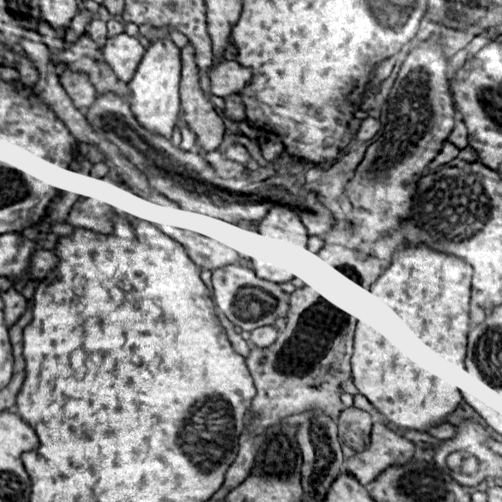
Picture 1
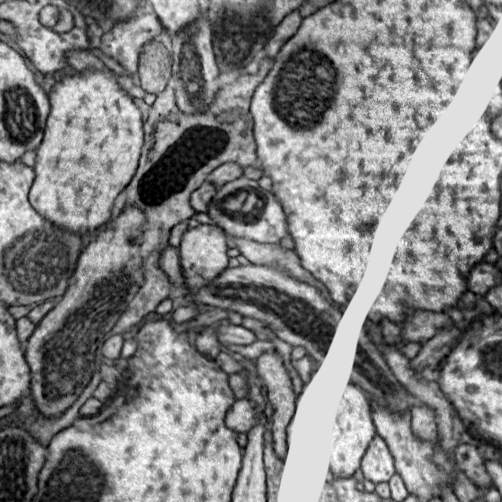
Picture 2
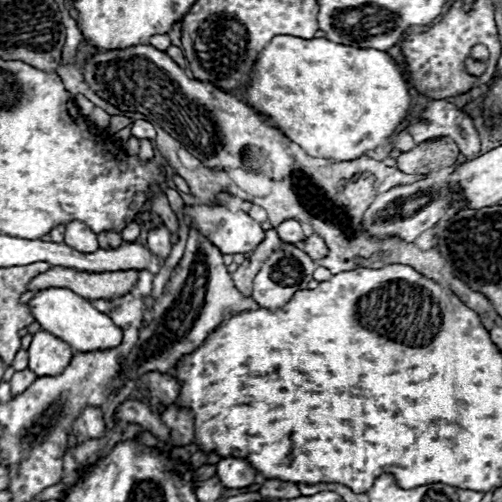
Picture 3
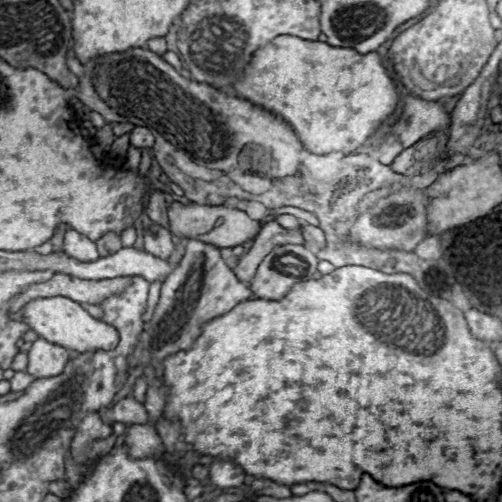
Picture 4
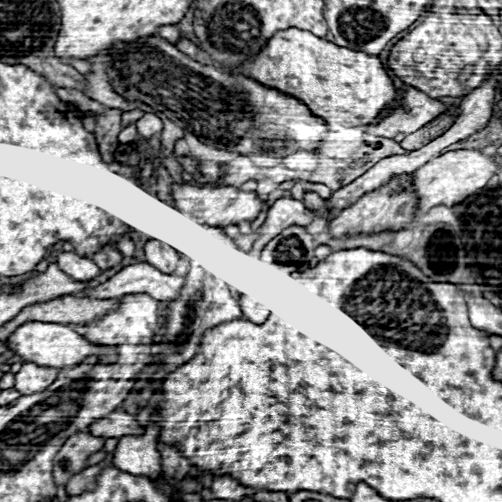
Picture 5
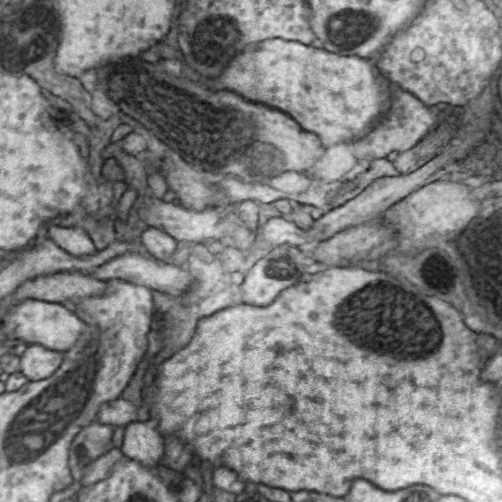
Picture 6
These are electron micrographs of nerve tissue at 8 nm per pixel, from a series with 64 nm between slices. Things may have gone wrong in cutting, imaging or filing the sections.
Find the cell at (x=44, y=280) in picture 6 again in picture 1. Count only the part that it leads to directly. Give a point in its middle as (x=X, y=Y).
(x=196, y=113)

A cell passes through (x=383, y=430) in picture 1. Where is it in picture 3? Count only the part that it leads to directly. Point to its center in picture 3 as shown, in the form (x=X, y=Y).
(x=442, y=119)

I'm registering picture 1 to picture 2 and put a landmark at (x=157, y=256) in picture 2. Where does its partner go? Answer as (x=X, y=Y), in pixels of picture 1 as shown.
(x=325, y=219)

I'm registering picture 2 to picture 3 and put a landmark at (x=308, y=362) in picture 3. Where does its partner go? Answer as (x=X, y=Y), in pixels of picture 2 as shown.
(x=353, y=196)

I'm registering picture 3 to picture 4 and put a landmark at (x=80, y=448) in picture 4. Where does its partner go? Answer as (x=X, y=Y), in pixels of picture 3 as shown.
(x=79, y=452)

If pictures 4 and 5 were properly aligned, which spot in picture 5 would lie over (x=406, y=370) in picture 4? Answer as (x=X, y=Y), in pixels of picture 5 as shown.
(x=409, y=362)

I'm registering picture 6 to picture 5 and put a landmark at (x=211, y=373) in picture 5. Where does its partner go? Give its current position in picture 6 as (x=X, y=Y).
(x=211, y=360)

